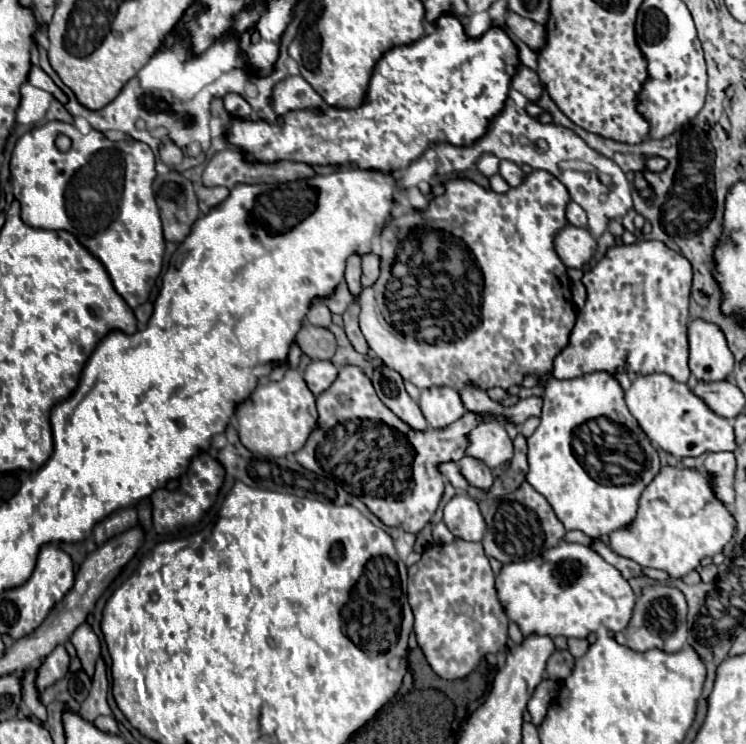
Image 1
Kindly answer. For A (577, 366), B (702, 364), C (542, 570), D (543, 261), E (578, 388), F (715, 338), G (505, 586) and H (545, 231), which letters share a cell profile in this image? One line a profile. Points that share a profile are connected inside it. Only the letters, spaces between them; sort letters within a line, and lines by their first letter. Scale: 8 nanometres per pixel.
A
B F
C G
D H
E

